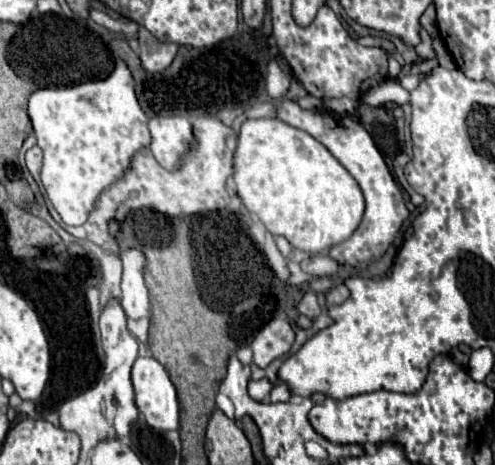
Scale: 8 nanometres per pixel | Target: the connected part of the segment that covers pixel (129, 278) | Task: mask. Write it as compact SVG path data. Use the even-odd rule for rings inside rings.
M137 249L121 251L123 281L121 281L121 307L129 319L143 319L151 311L149 291L143 281L145 257Z

